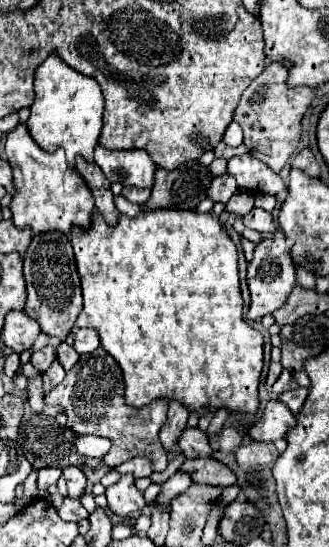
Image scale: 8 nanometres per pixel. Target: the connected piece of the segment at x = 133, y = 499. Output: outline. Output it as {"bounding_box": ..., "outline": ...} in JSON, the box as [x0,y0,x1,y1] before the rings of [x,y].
{"bounding_box":[105,473,147,517],"outline":[[[125,473],[115,485],[107,487],[105,495],[107,495],[109,509],[119,517],[139,513],[147,505],[143,493],[135,487],[135,477],[131,473]]]}

